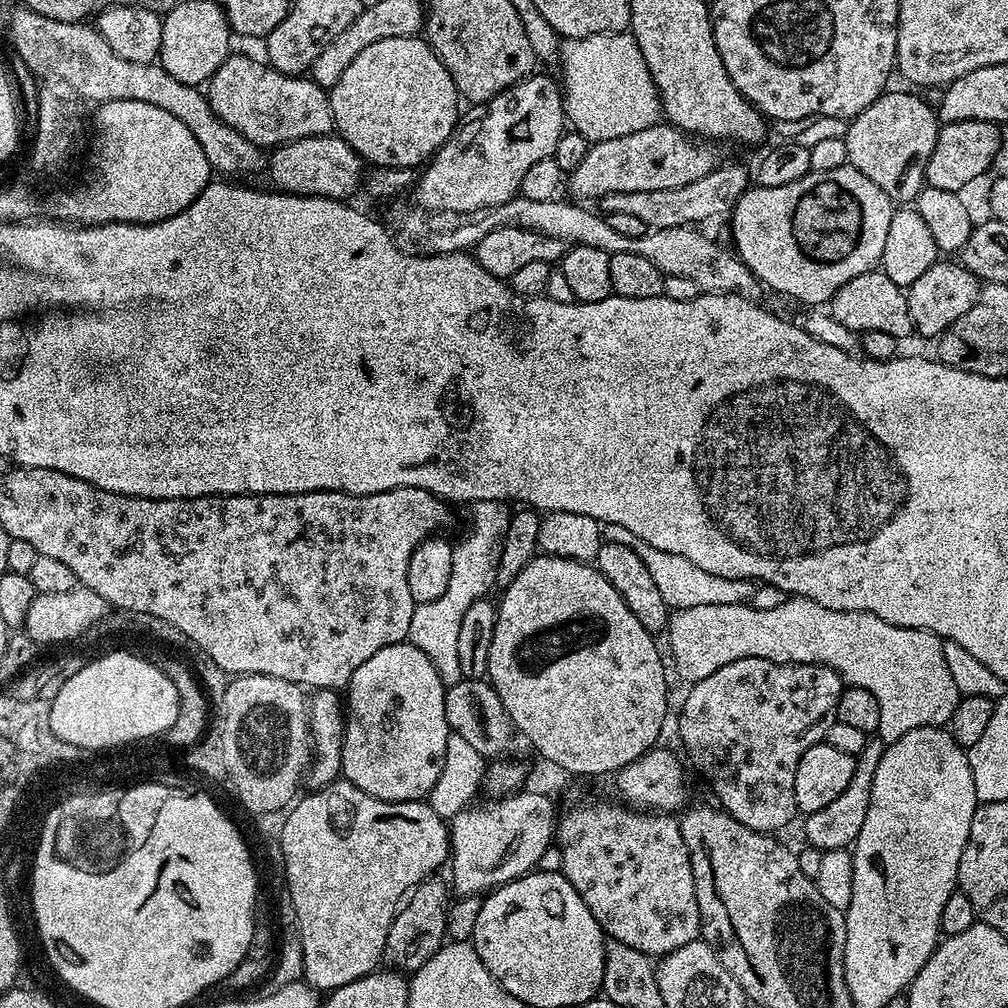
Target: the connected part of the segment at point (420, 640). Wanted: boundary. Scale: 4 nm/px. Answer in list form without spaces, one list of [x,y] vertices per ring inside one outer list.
[[[478,500],[471,508],[472,529],[468,537],[452,549],[450,582],[446,591],[439,598],[434,598],[434,602],[417,604],[408,631],[408,640],[426,654],[445,686],[454,685],[462,679],[458,666],[458,630],[462,626],[462,617],[470,606],[474,606],[474,602],[485,599],[488,591],[494,588],[502,542],[512,521],[509,505],[503,500]]]

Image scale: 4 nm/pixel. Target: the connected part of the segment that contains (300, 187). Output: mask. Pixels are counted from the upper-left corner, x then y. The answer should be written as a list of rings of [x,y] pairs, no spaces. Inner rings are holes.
[[[339,134],[302,138],[273,147],[271,152],[272,157],[266,160],[271,187],[294,196],[328,196],[332,200],[347,201],[356,188],[358,192],[366,176],[365,161]]]

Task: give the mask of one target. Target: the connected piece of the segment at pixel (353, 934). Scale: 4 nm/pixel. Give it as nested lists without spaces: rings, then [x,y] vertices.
[[[337,778],[331,784],[326,784],[323,788],[317,788],[309,793],[309,796],[301,795],[287,809],[286,824],[281,834],[282,868],[284,868],[285,878],[288,879],[286,896],[294,904],[295,913],[298,916],[298,926],[301,927],[302,954],[304,955],[303,979],[313,988],[327,994],[333,988],[341,988],[358,978],[377,971],[378,965],[384,958],[386,934],[390,934],[392,919],[395,918],[402,901],[417,884],[422,883],[429,876],[439,873],[443,864],[445,867],[450,856],[450,828],[441,816],[434,814],[432,807],[424,800],[379,800],[358,790],[350,781],[343,778]]]

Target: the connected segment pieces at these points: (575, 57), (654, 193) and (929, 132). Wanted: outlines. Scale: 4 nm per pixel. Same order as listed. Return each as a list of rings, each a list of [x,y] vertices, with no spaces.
[[[628,32],[587,36],[581,40],[565,39],[560,44],[558,71],[564,75],[562,95],[567,123],[590,142],[638,134],[638,130],[646,130],[661,119],[660,93],[657,92],[654,78],[646,66],[646,58],[642,58],[642,50],[638,50],[638,42]]]
[[[721,163],[710,174],[706,174],[706,178],[698,178],[698,182],[690,182],[681,188],[610,194],[603,196],[598,204],[605,213],[621,212],[637,217],[648,230],[700,226],[703,225],[703,220],[712,220],[723,212],[724,215],[731,213],[738,198],[742,198],[742,194],[749,187],[750,172],[742,165]]]
[[[885,91],[857,114],[847,125],[848,133],[843,133],[842,139],[852,167],[866,174],[893,202],[912,202],[926,187],[928,159],[934,154],[934,142],[941,125],[937,109],[933,105],[931,108],[922,97],[912,92],[892,91]]]

